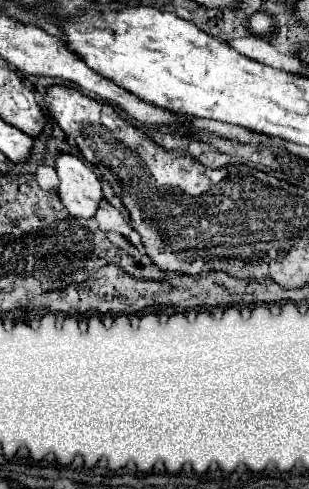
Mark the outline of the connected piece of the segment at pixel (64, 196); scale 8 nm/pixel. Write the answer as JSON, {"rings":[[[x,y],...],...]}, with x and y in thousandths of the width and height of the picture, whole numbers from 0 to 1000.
{"rings":[[[214,309],[188,313],[175,346],[194,366],[181,399],[194,403],[220,436],[278,448],[304,444],[317,415],[330,407],[330,391],[324,391],[324,370],[298,354],[298,346],[278,342],[246,317]]]}

